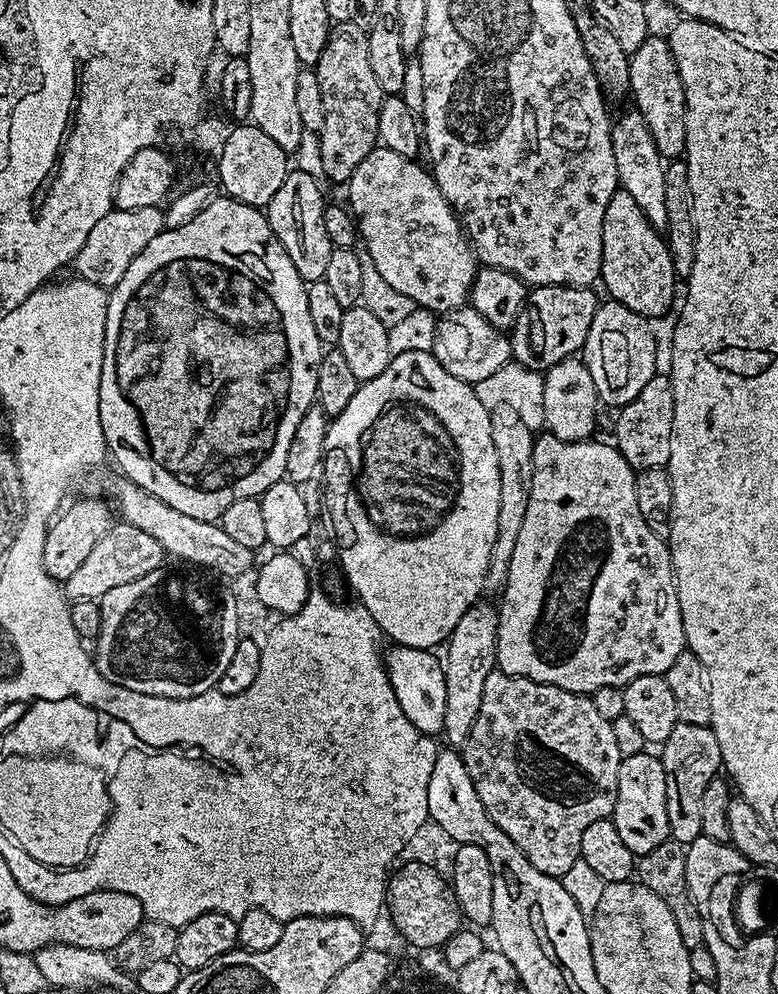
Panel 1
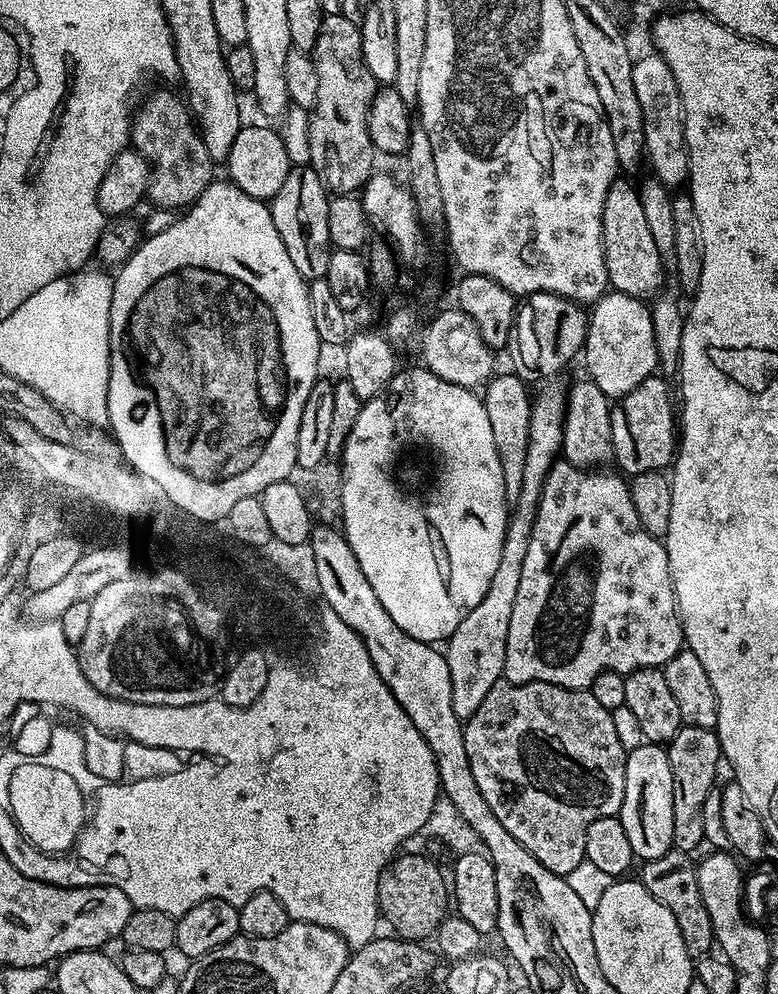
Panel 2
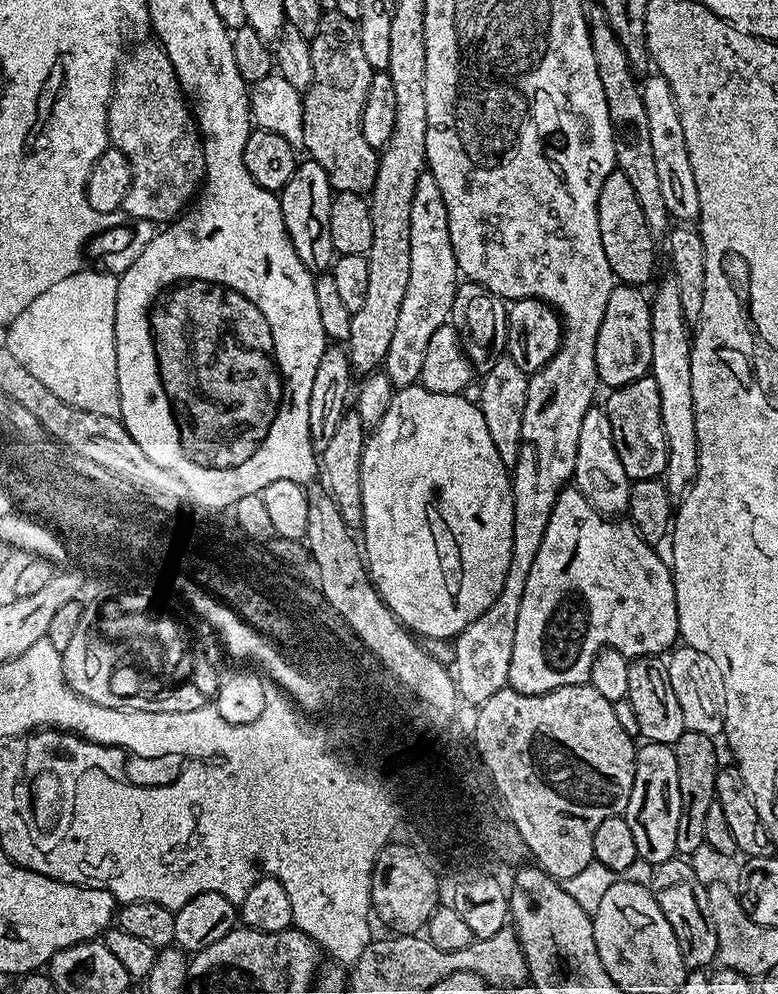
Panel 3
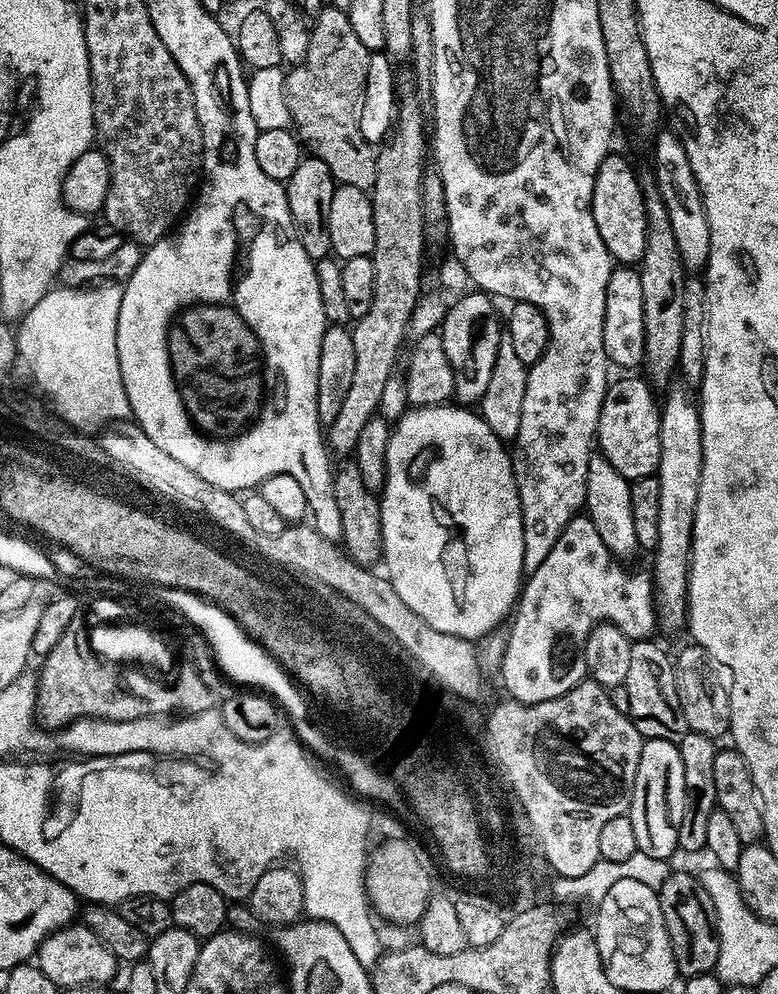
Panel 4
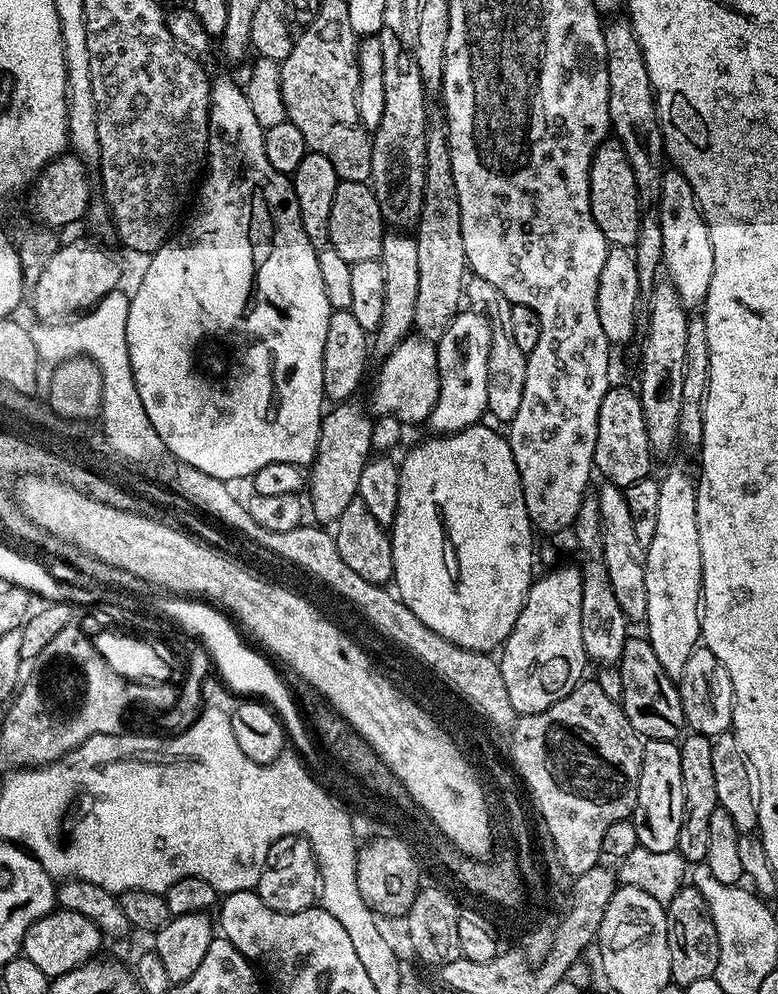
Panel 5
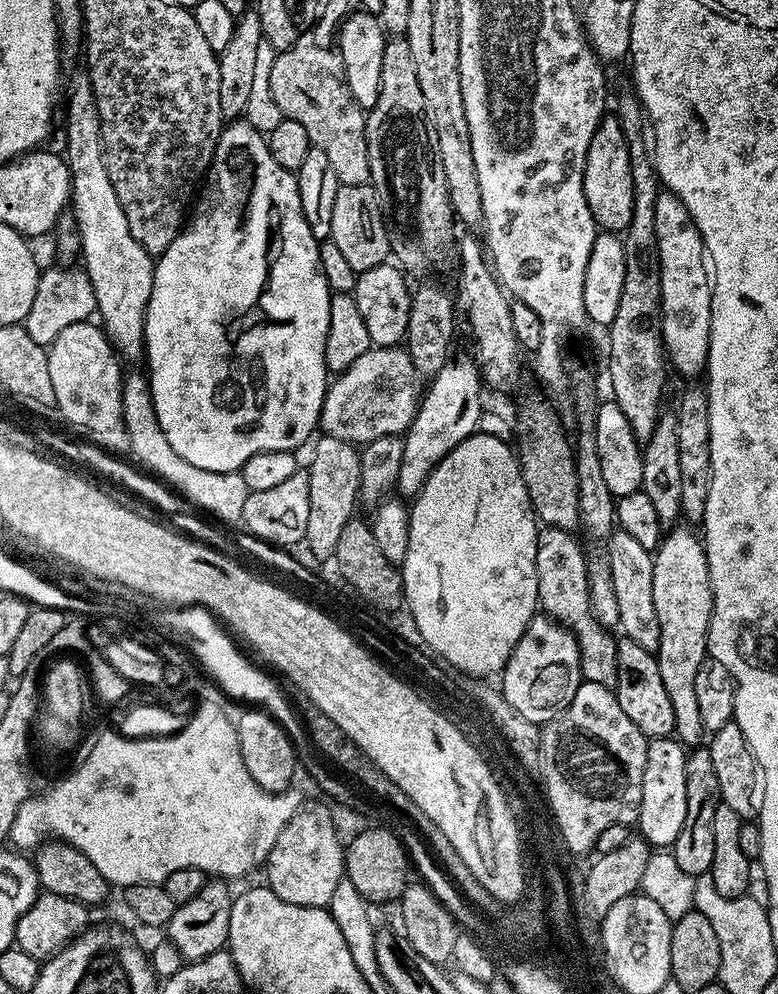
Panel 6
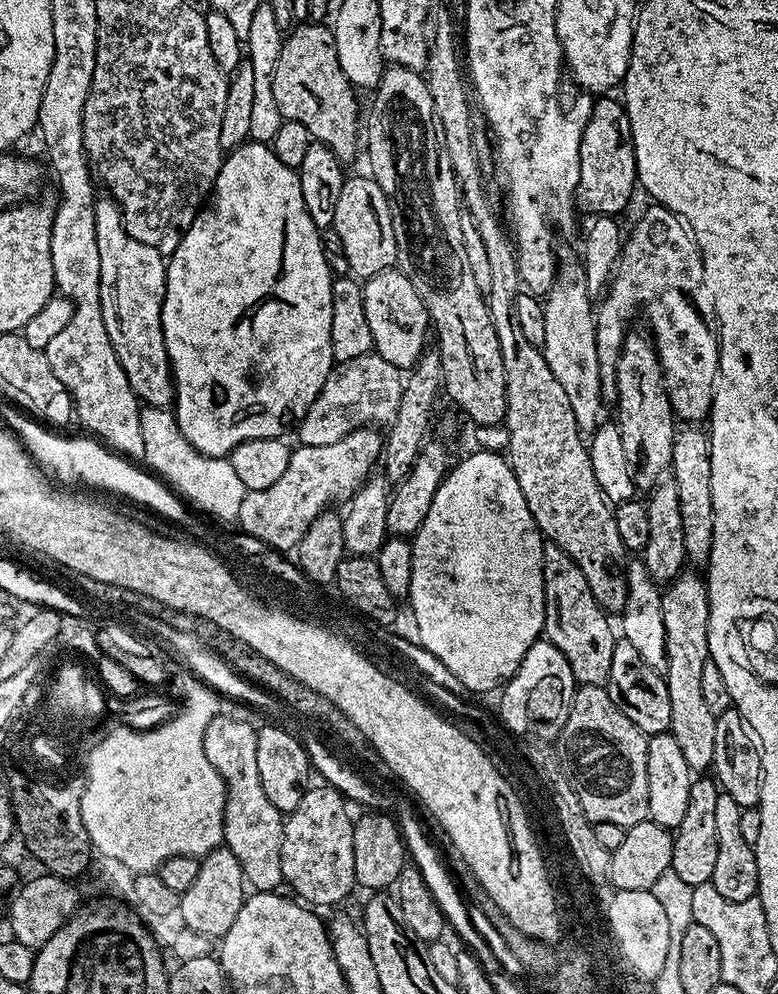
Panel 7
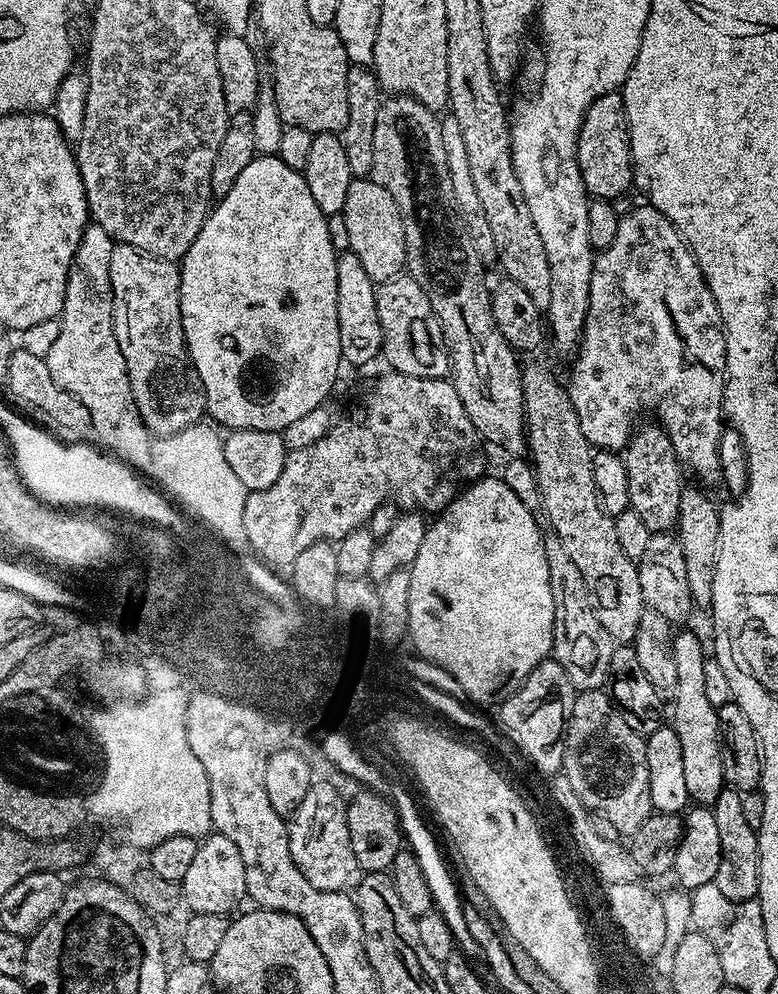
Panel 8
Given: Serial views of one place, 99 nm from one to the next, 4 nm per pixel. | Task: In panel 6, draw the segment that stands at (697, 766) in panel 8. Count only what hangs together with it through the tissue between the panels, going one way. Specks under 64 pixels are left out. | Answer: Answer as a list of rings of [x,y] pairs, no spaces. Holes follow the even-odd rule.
[[[676,526],[672,532],[663,537],[659,548],[656,549],[654,562],[654,610],[658,614],[658,630],[660,644],[656,648],[658,670],[662,670],[662,683],[666,685],[666,695],[670,698],[670,706],[674,706],[674,736],[685,746],[696,746],[705,739],[706,729],[702,722],[702,714],[698,714],[698,698],[694,691],[694,678],[698,676],[698,666],[709,655],[708,627],[712,617],[712,587],[710,586],[710,570],[708,559],[704,553],[704,541],[687,527]]]

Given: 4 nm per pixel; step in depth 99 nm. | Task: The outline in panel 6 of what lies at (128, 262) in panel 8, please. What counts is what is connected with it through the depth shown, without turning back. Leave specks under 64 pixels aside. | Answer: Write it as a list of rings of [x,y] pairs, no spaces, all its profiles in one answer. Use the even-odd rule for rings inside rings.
[[[80,74],[80,77],[73,82],[68,96],[68,126],[64,132],[62,155],[68,161],[72,179],[70,210],[74,215],[74,226],[80,234],[80,252],[82,257],[84,256],[82,268],[93,284],[99,323],[111,340],[112,347],[125,361],[141,359],[144,356],[146,306],[150,302],[150,290],[154,286],[154,256],[147,248],[141,246],[138,238],[134,238],[134,234],[130,234],[130,222],[126,222],[122,202],[118,202],[118,194],[114,194],[114,182],[110,182],[110,174],[106,170],[98,106],[94,102],[92,83],[84,74]]]

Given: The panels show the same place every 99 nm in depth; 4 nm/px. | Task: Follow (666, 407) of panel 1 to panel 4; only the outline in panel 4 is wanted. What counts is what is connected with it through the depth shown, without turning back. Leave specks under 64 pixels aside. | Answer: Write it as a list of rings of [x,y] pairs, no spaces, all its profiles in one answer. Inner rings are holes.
[[[624,374],[621,375],[624,376],[621,380],[613,379],[609,383],[602,402],[595,439],[599,455],[604,456],[606,462],[610,462],[610,466],[614,466],[614,470],[618,470],[618,474],[622,474],[629,482],[638,478],[654,476],[660,457],[660,404],[658,396],[651,383],[643,375],[640,375],[641,377],[636,375],[640,374]]]

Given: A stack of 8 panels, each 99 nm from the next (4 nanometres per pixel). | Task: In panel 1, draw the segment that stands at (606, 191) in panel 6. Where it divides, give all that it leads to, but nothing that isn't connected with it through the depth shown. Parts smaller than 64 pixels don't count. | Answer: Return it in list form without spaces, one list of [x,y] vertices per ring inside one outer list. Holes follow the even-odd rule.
[[[617,190],[612,195],[610,203],[606,205],[606,218],[602,218],[600,280],[611,299],[617,300],[622,306],[634,310],[645,318],[666,315],[672,299],[676,296],[678,277],[665,237],[654,226],[650,226],[650,222],[646,222],[646,214],[642,214],[642,209],[635,204],[634,198],[630,198],[630,194],[626,194],[623,190]]]

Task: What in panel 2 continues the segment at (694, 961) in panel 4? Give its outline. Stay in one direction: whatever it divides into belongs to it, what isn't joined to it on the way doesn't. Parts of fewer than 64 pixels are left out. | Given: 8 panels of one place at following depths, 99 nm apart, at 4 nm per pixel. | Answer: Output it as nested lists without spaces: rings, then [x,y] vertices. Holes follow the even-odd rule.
[[[670,851],[662,854],[662,858],[654,858],[643,865],[638,873],[641,884],[674,914],[674,922],[678,922],[678,930],[682,930],[682,942],[686,942],[686,950],[694,958],[707,956],[713,951],[714,937],[710,914],[706,910],[706,902],[702,902],[702,894],[698,890],[696,864],[687,852]]]

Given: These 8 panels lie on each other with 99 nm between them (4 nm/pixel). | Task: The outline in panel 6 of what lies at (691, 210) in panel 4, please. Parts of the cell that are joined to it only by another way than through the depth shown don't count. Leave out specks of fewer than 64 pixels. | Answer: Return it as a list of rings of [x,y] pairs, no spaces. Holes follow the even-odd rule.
[[[667,190],[661,191],[656,203],[654,214],[654,230],[656,231],[656,245],[660,255],[660,325],[664,331],[664,350],[667,359],[684,376],[696,376],[705,371],[708,363],[708,339],[712,329],[712,281],[710,268],[706,263],[704,240],[696,223],[690,218],[686,206],[677,196]]]

